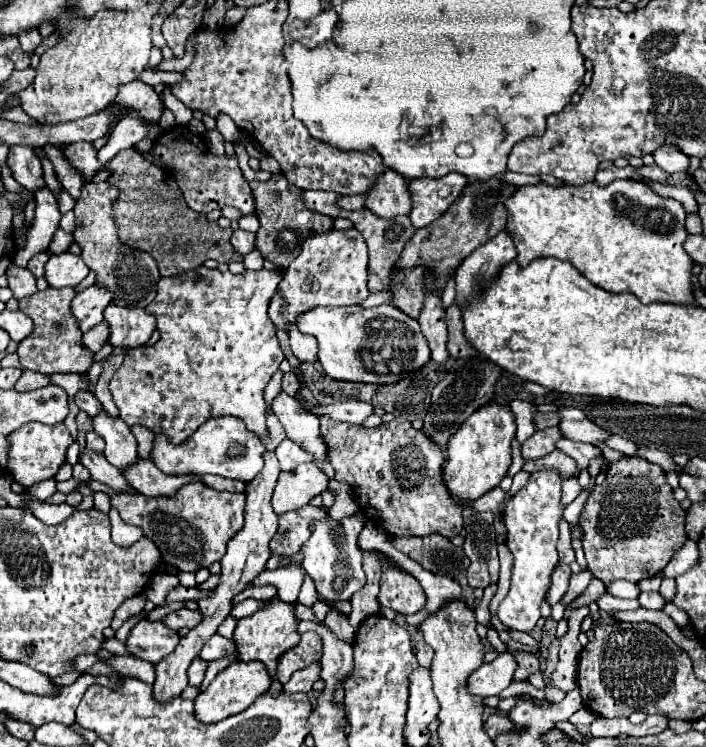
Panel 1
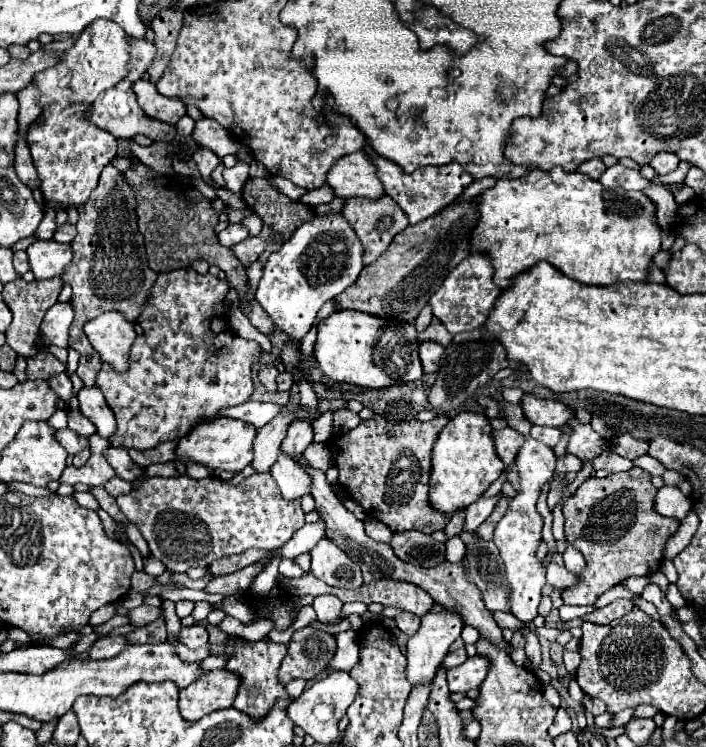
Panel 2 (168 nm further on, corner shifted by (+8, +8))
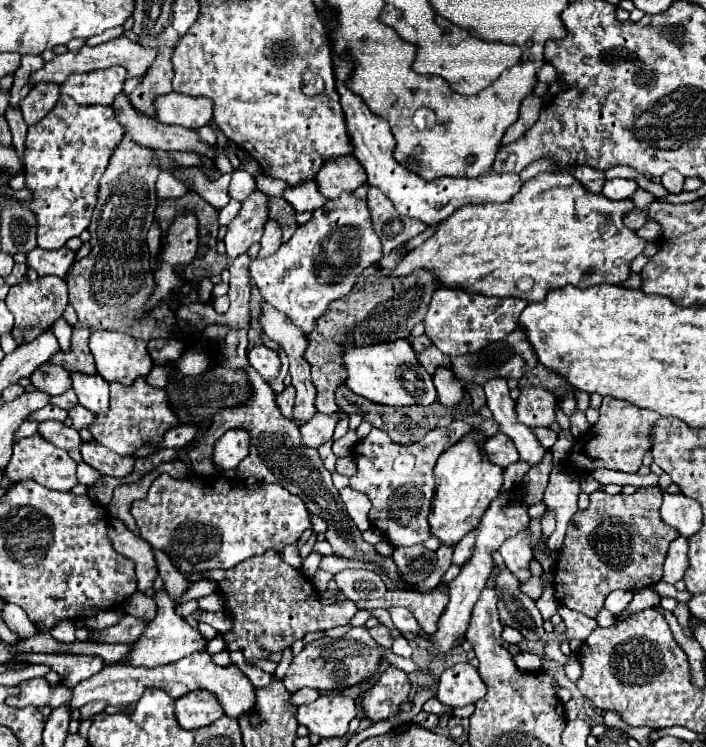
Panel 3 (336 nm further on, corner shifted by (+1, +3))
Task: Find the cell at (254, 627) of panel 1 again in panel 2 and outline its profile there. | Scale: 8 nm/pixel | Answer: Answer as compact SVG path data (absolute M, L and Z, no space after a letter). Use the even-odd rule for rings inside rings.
M240 640L240 644L234 644L234 646L238 652L226 664L230 672L240 676L240 688L232 706L244 712L246 716L250 716L252 720L262 720L270 712L270 708L274 708L278 698L286 698L286 700L290 698L284 686L278 682L278 668L286 656L286 646L274 644L272 640L262 640L262 642Z

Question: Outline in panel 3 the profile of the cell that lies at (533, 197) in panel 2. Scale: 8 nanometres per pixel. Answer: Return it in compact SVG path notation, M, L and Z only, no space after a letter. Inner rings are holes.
M541 173L533 179L529 179L527 183L523 183L521 191L513 197L513 201L507 201L507 203L477 203L477 205L465 205L461 209L457 209L449 219L441 221L439 223L439 229L435 231L435 235L431 239L427 239L423 245L415 247L413 251L409 251L401 261L399 265L395 267L393 275L397 277L403 277L403 275L409 275L413 273L415 269L431 269L443 285L447 287L463 287L463 289L469 289L469 291L475 291L475 293L483 293L483 295L489 295L489 297L519 297L519 299L525 299L525 301L543 301L545 299L545 293L551 291L551 289L559 289L559 287L565 287L565 285L575 285L575 287L581 287L581 289L587 289L587 287L593 287L593 285L601 285L601 283L611 283L611 285L621 285L627 281L629 273L631 273L631 261L641 255L645 251L645 245L647 241L637 237L635 231L627 229L623 219L625 219L625 213L629 213L633 209L633 201L609 201L605 195L597 195L597 193L589 193L579 181L571 179L569 181L569 173Z

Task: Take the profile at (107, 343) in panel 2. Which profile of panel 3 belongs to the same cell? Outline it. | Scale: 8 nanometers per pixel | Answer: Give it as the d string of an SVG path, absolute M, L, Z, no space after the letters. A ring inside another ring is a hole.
M101 329L89 339L91 353L99 375L105 381L131 385L139 375L147 375L153 361L147 351L147 341L129 337L125 333Z

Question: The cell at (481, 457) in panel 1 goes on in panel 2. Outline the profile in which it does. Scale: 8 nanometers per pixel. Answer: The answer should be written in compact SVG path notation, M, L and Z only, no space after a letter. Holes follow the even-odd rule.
M462 412L444 426L432 448L428 500L434 506L434 510L446 516L454 516L454 512L474 504L502 474L504 468L506 466L498 460L494 452L494 438L488 418L476 412Z

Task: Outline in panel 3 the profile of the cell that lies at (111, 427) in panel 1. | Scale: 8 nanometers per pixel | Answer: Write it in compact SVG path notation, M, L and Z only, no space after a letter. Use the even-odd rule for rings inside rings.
M73 373L73 389L79 397L79 405L93 413L107 413L109 409L109 383L99 375L79 375Z

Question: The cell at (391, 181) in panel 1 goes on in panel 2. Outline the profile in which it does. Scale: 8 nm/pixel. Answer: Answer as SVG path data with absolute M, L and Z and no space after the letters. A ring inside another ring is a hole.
M352 152L338 158L326 174L326 184L334 190L334 196L342 198L362 196L368 200L378 200L386 196L376 176L376 168L364 152Z

